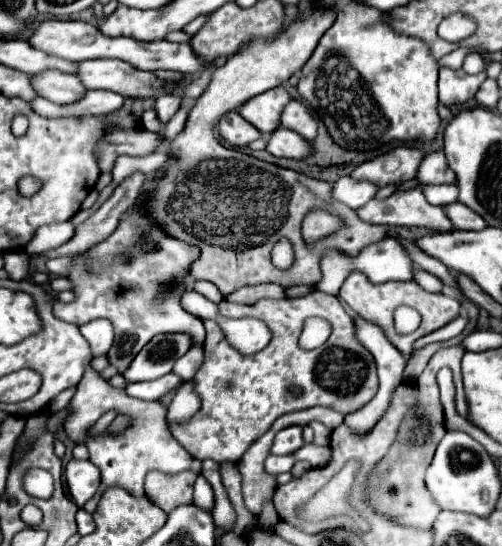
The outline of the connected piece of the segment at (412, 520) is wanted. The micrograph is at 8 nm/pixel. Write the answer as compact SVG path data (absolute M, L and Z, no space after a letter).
M442 346L430 358L426 370L416 380L420 386L418 404L406 414L398 430L398 440L394 442L390 452L384 456L384 460L380 460L370 474L370 480L374 482L374 506L384 510L388 516L392 516L396 522L404 526L430 528L436 516L442 512L442 508L434 504L424 482L424 474L426 474L426 468L430 466L430 460L434 458L436 446L446 434L444 412L440 404L440 390L436 384L436 372L448 366L450 370L454 370L454 376L460 376L460 360L462 360L462 346Z

